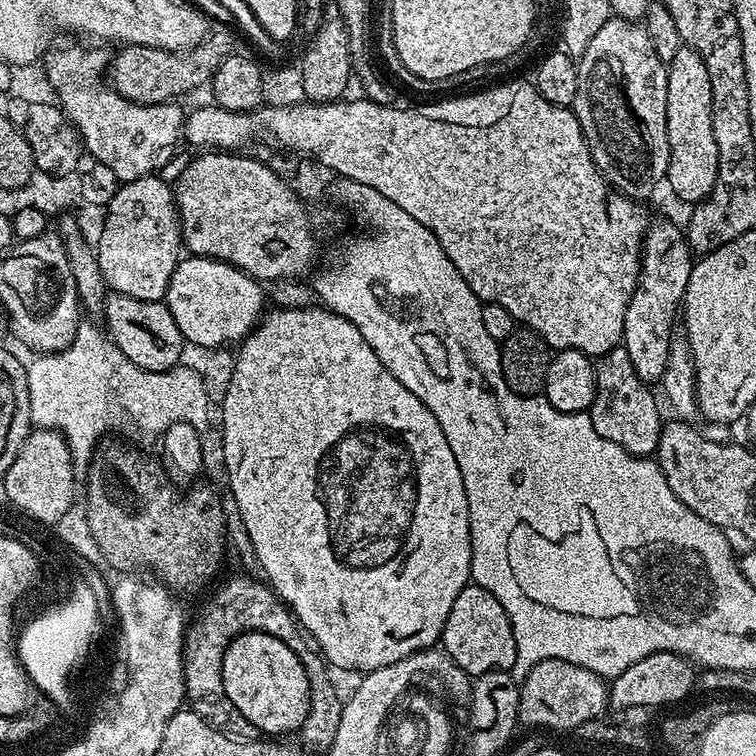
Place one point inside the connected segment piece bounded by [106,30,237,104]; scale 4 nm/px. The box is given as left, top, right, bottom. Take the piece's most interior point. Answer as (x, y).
(143, 74)

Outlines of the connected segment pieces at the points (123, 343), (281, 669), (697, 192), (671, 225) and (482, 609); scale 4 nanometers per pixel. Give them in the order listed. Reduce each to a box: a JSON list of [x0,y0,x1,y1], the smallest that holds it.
[[102,294,186,372],[222,632,312,738],[666,46,718,206],[622,220,694,382],[442,582,517,678]]

